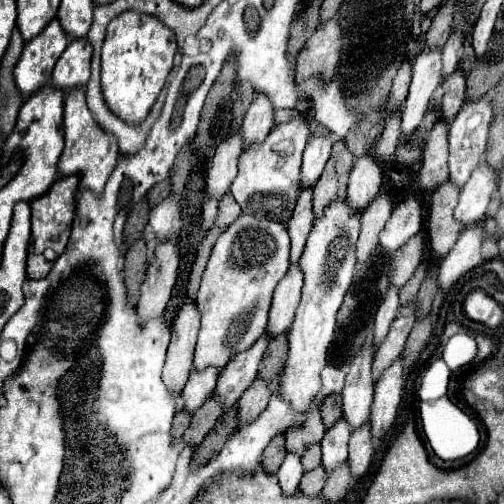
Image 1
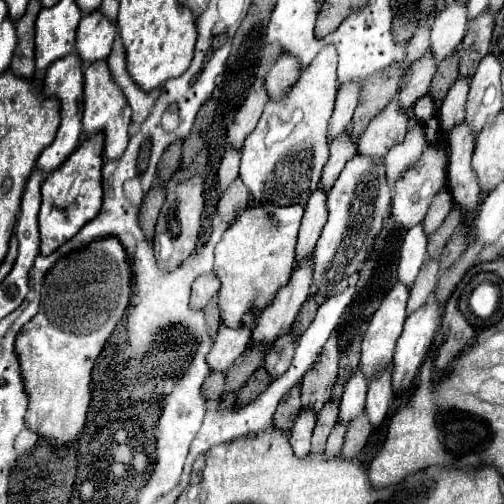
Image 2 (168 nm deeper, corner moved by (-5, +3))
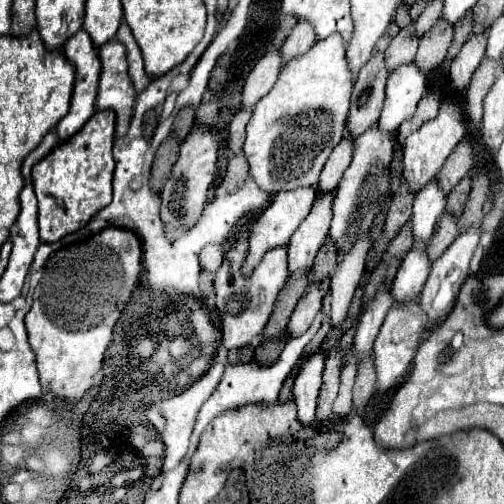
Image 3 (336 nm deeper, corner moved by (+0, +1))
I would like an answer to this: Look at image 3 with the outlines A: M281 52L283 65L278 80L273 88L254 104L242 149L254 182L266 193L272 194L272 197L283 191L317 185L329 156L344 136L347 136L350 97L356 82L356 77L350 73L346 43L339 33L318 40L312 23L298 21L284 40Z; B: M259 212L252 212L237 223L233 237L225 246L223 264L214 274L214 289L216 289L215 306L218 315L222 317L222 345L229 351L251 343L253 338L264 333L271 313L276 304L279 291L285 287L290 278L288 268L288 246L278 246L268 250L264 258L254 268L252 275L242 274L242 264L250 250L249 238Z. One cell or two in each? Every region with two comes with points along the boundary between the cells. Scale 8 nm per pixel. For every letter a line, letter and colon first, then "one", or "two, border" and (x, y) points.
A: two, border (318, 41), (300, 54), (283, 65)
B: one

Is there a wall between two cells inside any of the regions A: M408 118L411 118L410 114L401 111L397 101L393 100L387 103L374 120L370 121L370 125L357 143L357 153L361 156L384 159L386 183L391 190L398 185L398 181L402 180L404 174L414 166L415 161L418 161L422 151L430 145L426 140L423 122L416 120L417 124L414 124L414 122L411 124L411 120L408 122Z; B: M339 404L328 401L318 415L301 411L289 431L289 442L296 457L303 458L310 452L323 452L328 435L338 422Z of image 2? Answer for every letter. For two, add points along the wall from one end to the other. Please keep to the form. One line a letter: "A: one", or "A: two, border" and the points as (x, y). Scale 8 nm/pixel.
A: two, border (410, 123), (404, 137), (385, 154), (384, 159)
B: two, border (317, 415), (310, 437), (311, 450)

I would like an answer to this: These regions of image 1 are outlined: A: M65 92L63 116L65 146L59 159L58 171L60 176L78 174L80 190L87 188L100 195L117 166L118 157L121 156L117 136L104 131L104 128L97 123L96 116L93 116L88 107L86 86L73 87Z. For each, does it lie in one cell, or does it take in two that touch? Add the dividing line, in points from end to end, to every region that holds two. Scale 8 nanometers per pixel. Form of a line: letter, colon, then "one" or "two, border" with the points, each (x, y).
A: one

